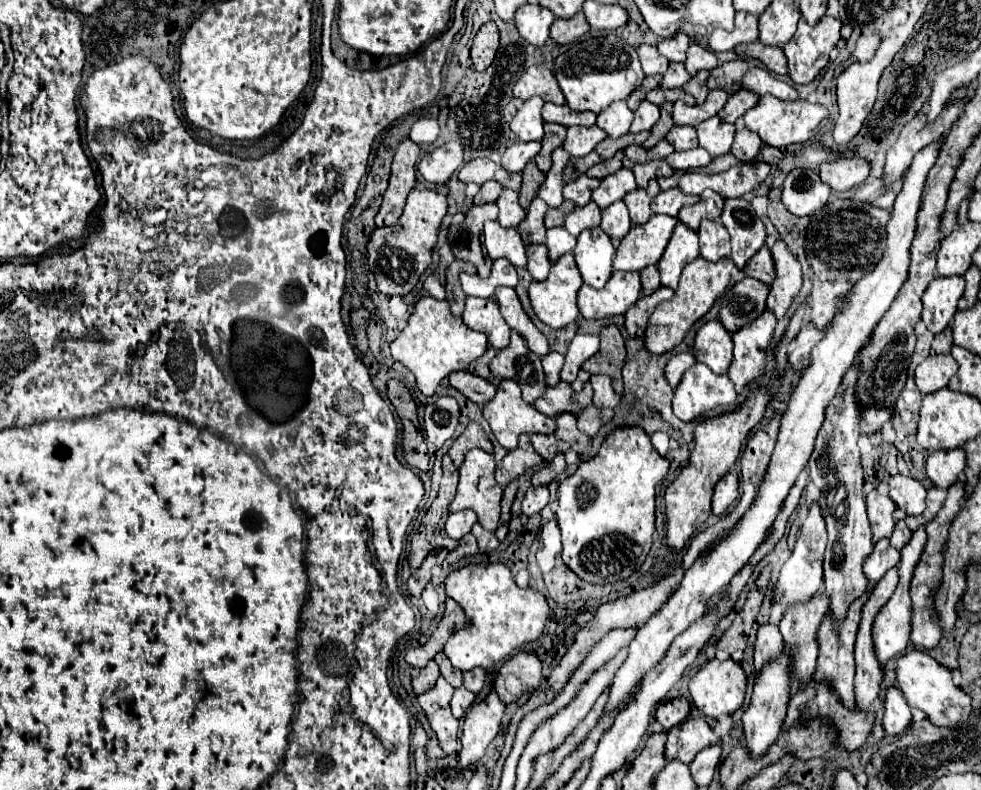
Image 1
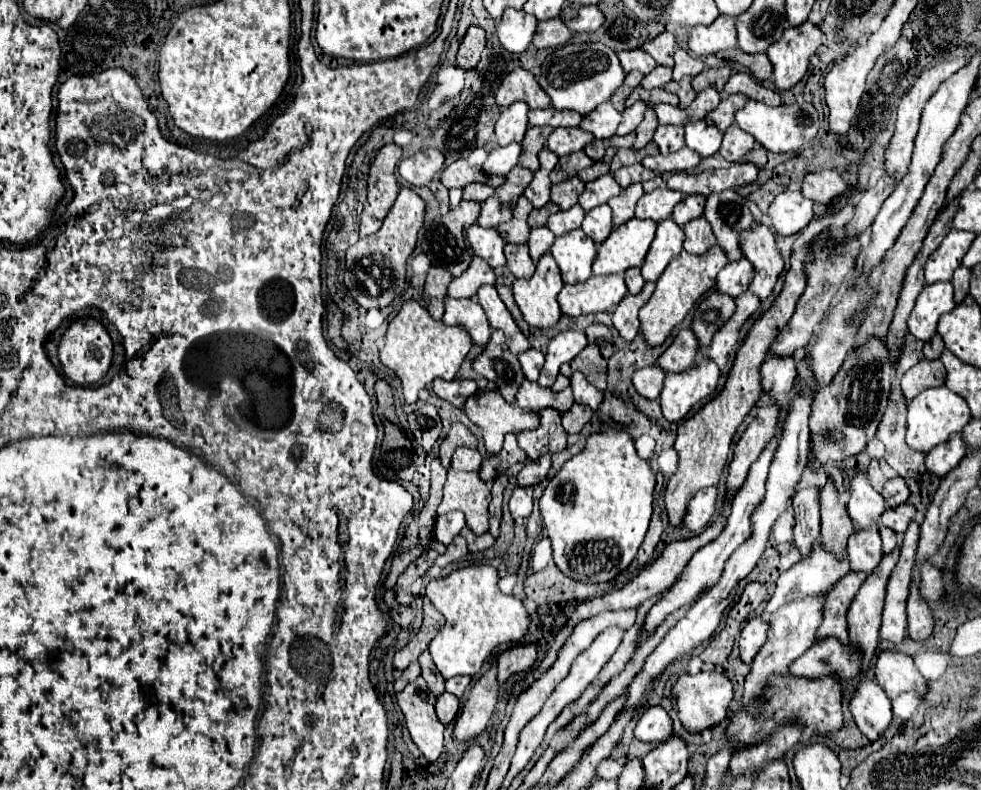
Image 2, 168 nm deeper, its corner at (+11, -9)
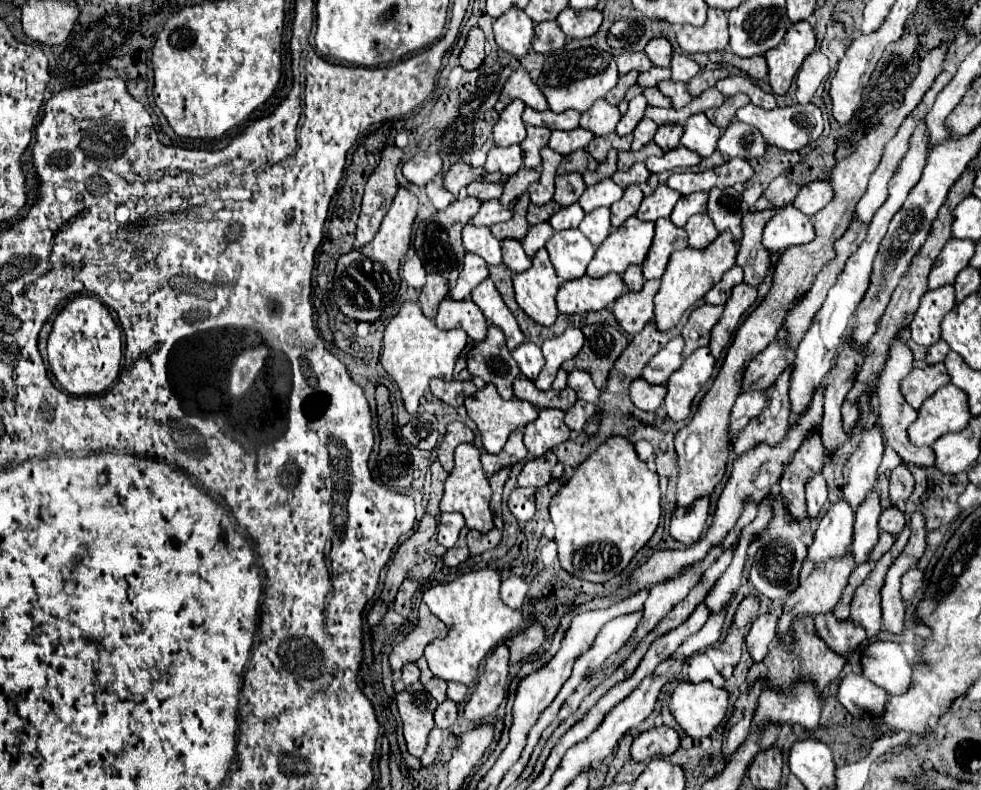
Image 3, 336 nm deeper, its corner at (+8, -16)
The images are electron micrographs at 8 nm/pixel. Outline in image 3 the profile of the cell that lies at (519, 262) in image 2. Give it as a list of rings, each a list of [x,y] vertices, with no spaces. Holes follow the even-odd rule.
[[[503,240],[503,262],[513,270],[513,272],[523,272],[525,268],[529,268],[531,258],[525,254],[525,250],[521,248],[519,240]]]

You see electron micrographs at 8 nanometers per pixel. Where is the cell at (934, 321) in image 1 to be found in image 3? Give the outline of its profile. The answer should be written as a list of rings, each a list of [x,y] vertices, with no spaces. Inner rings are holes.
[[[953,286],[925,292],[911,322],[911,338],[921,346],[931,346],[941,338],[941,320],[955,306]]]

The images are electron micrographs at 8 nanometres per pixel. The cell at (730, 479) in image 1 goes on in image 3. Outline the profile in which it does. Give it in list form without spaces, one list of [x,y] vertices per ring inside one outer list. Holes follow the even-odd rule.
[[[697,498],[691,506],[677,506],[671,516],[669,534],[675,542],[683,546],[691,546],[699,540],[703,530],[707,528],[707,516],[709,516],[709,498]]]

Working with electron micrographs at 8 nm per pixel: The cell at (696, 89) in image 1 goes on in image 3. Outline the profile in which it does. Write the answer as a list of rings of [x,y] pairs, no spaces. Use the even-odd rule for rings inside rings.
[[[663,80],[657,84],[657,88],[667,96],[671,98],[673,102],[673,108],[683,108],[685,104],[689,104],[693,100],[693,96],[687,92],[685,88],[685,82],[673,82],[673,80]]]

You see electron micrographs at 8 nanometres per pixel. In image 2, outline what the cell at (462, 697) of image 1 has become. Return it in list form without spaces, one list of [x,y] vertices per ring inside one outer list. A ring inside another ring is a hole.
[[[442,693],[436,701],[436,715],[444,725],[454,721],[454,717],[458,715],[458,709],[460,709],[460,699],[450,693]]]

